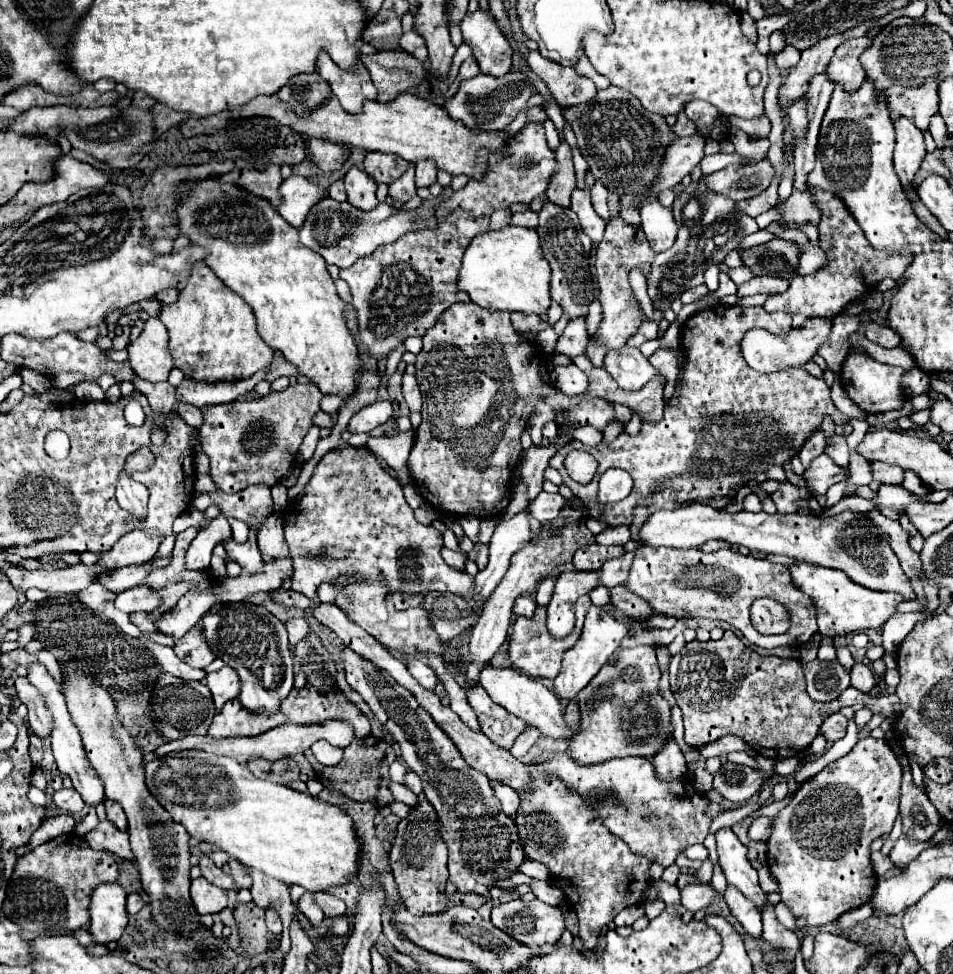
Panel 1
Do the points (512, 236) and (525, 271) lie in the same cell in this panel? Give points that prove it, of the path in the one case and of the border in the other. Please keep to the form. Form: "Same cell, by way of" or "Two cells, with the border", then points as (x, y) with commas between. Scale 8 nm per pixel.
Same cell, by way of (519, 253)

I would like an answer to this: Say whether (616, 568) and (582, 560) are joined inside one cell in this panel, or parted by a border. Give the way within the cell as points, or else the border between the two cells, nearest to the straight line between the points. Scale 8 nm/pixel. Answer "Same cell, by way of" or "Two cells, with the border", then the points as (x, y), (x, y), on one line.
Two cells, with the border (598, 572), (598, 570), (601, 570), (602, 566), (606, 562), (609, 562), (611, 559), (622, 557), (626, 552)

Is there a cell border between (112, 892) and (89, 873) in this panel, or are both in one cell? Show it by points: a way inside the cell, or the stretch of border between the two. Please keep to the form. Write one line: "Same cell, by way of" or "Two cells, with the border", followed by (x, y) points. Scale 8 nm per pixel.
Two cells, with the border (88, 926), (90, 924), (88, 908), (93, 889), (97, 888), (97, 885), (101, 883), (117, 882)

